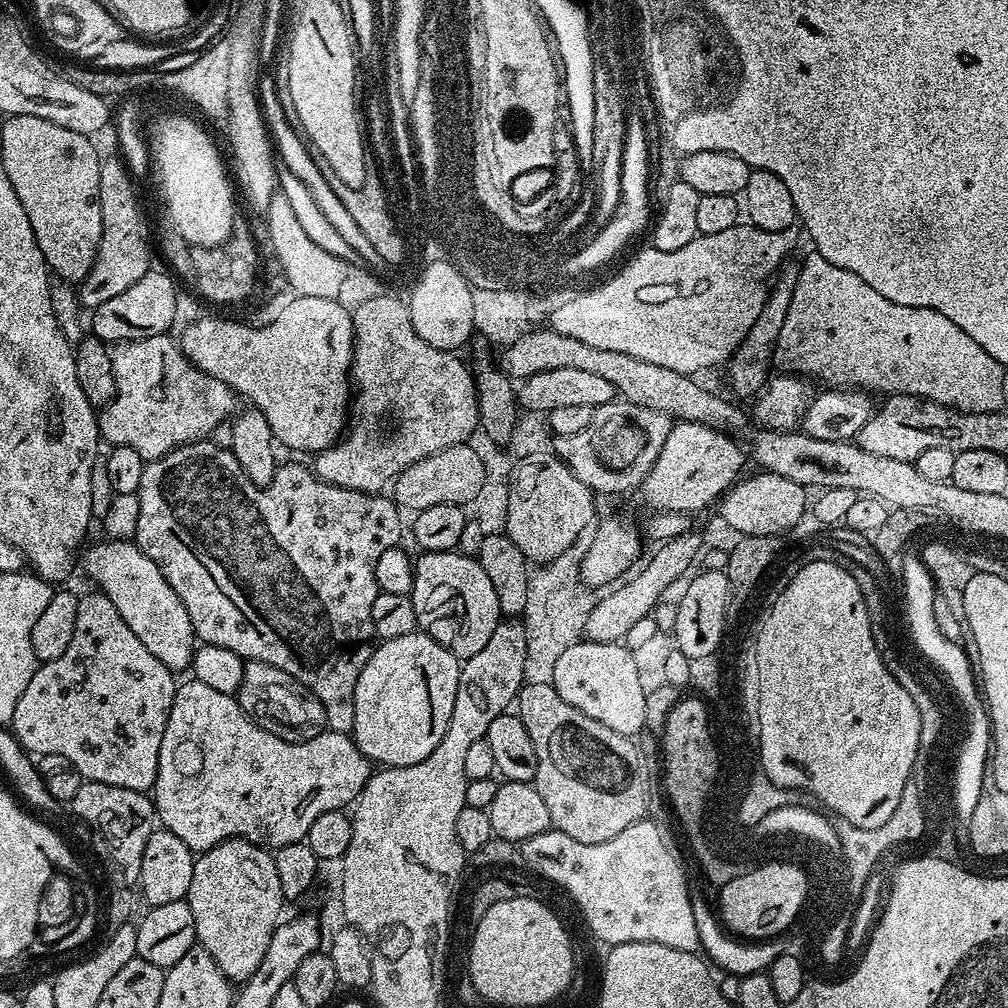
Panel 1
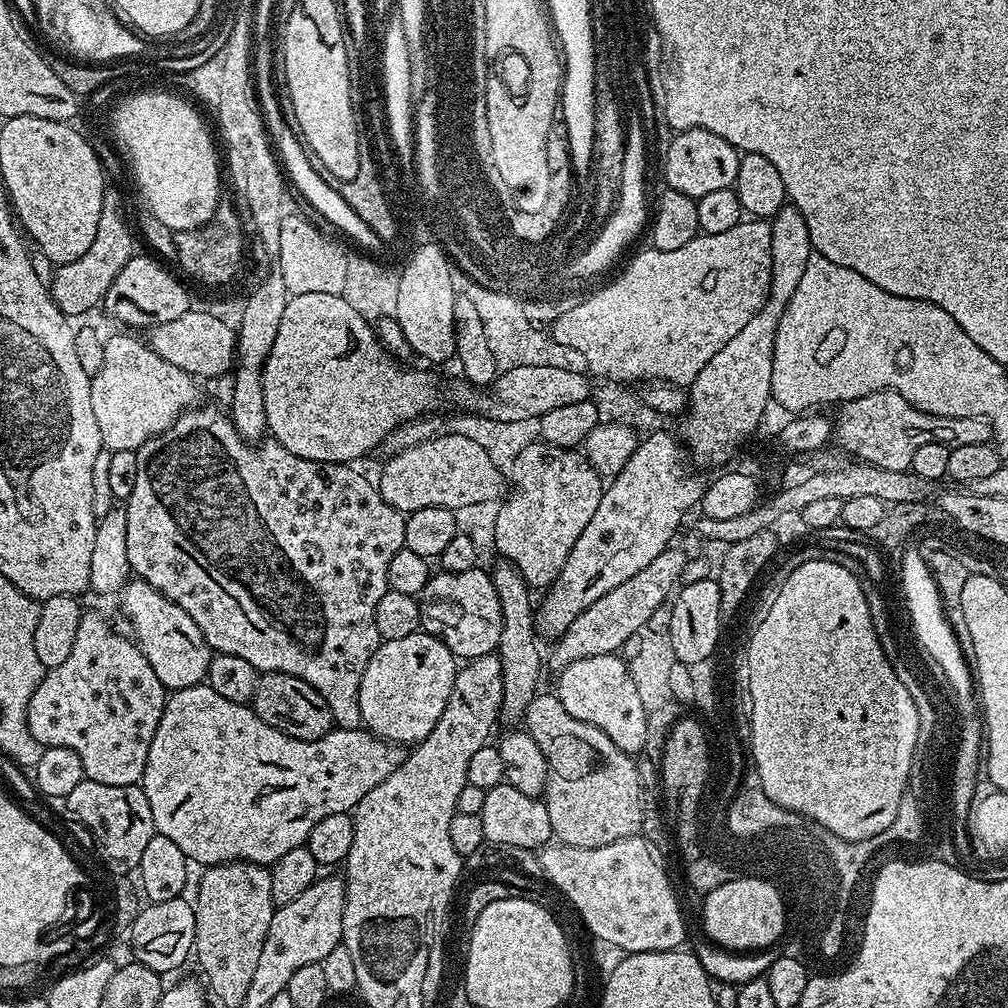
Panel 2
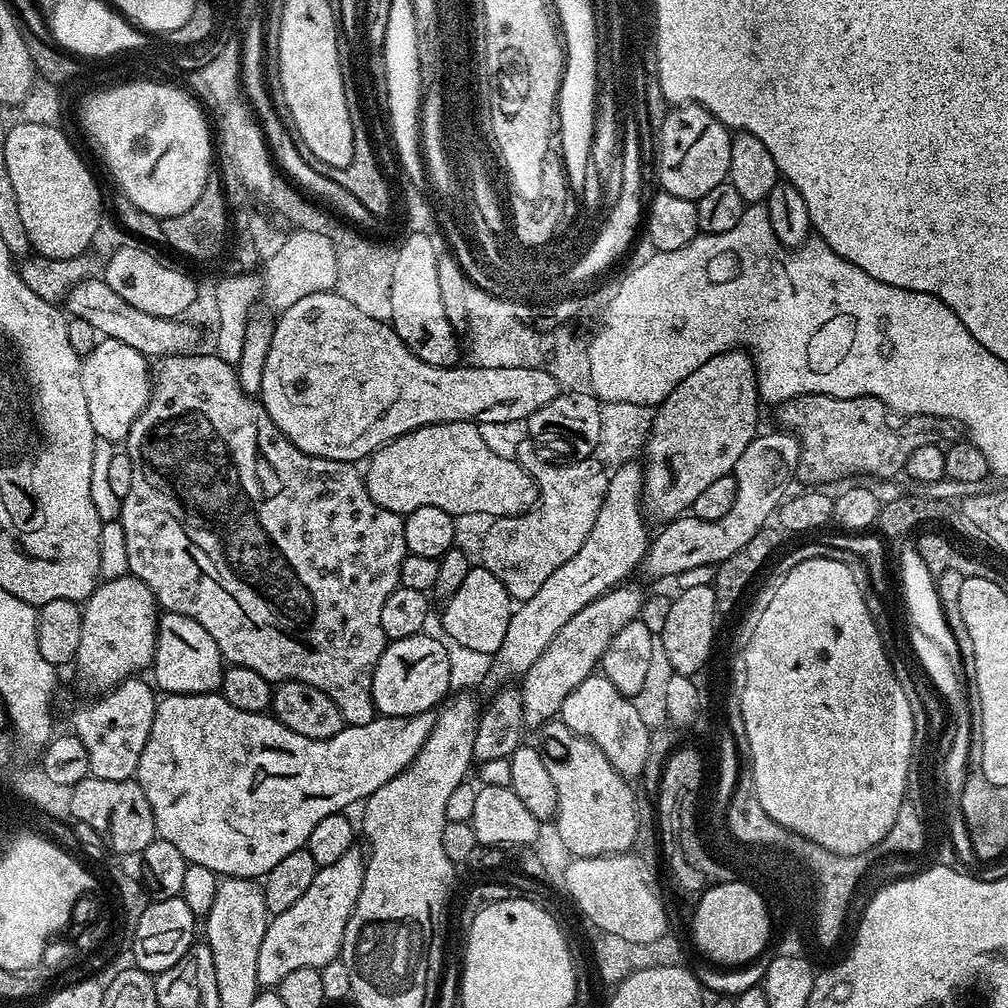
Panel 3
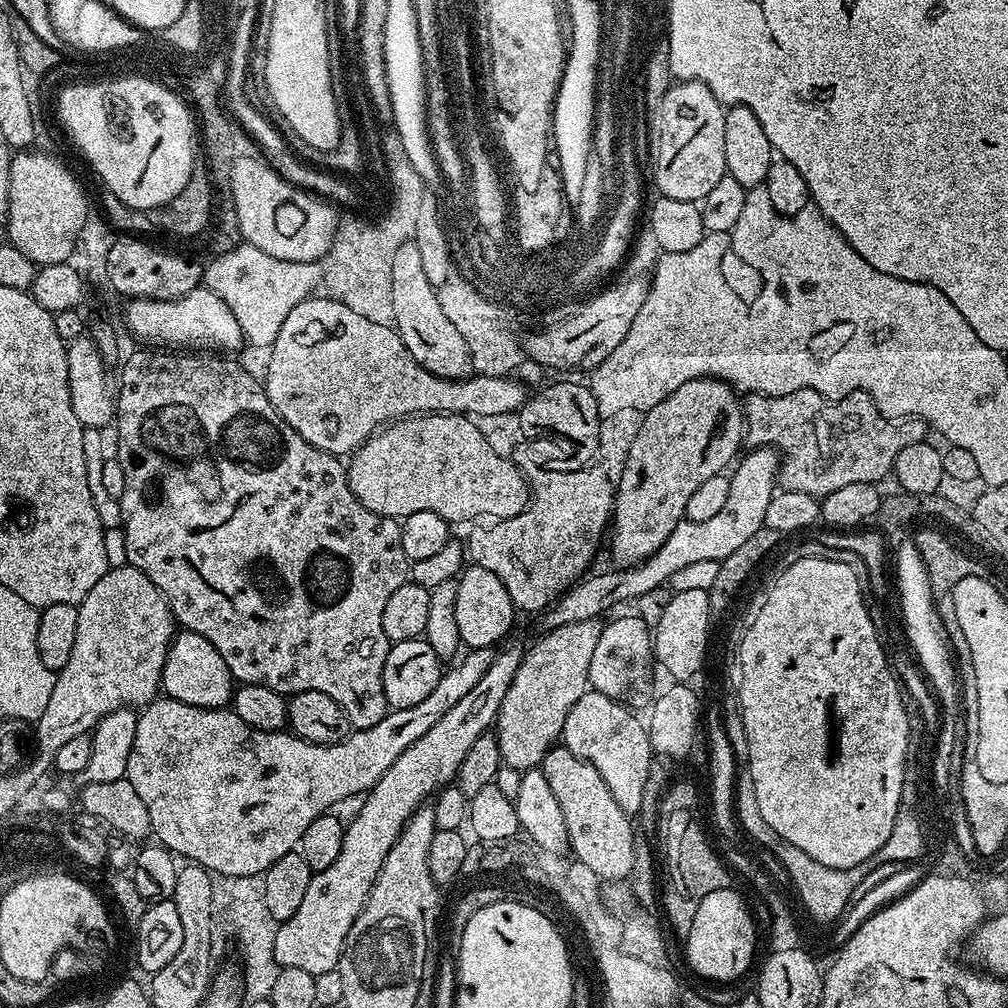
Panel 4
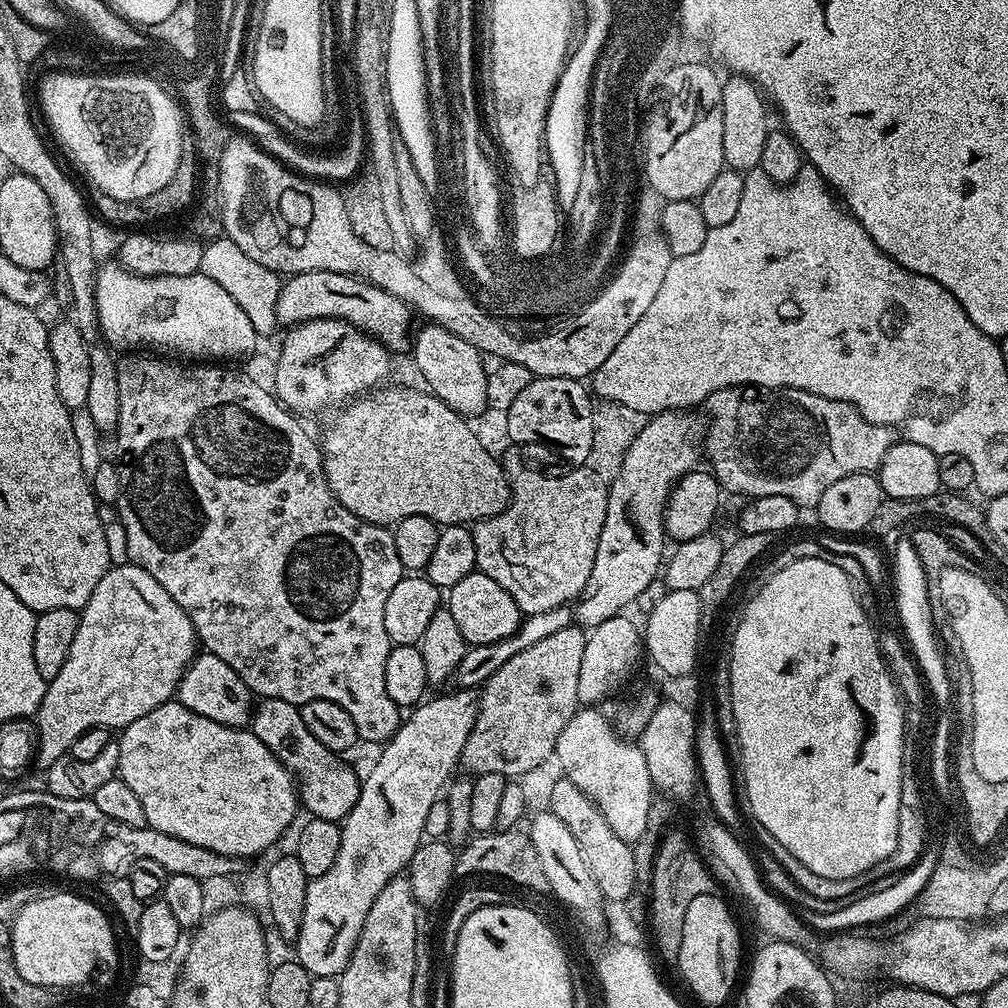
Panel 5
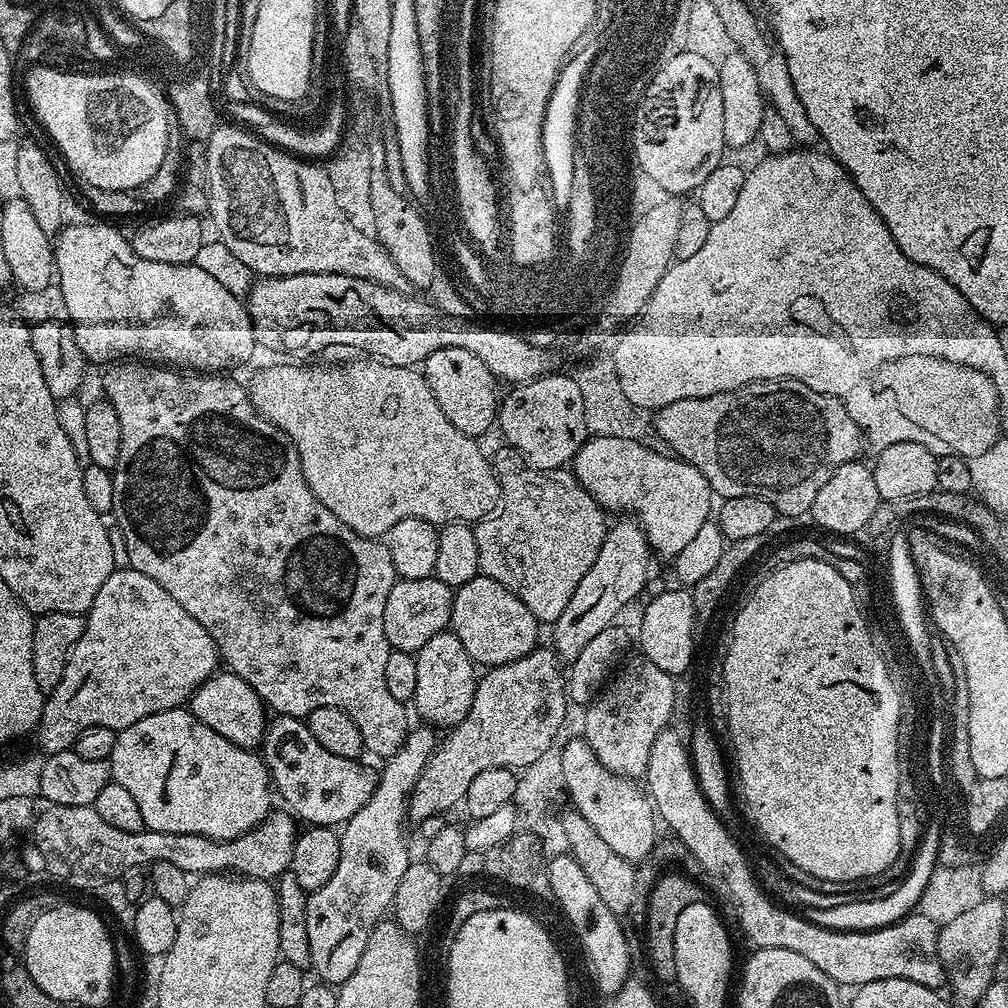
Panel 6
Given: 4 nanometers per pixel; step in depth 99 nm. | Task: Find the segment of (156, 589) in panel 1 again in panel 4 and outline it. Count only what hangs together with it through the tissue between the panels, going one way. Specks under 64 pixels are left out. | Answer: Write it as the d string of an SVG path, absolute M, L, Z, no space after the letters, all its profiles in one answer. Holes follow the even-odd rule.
M180 630L173 635L160 683L167 699L186 702L186 706L228 708L232 703L234 681L230 670L226 662L222 662L222 654L218 654L218 650L214 650L214 646L210 646L202 634Z

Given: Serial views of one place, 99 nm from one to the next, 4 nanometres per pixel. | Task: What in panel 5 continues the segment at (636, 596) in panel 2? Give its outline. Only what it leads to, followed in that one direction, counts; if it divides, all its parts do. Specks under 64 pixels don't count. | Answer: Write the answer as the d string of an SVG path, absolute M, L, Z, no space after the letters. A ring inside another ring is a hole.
M579 626L558 630L558 634L542 638L542 642L522 650L522 654L514 654L510 662L494 670L494 674L482 686L478 718L464 747L464 753L460 756L460 764L472 771L468 771L469 773L476 776L502 774L506 778L524 778L520 776L553 759L558 734L562 734L566 722L570 722L570 718L574 718L581 707L578 698L578 674L581 673L585 639L585 629Z

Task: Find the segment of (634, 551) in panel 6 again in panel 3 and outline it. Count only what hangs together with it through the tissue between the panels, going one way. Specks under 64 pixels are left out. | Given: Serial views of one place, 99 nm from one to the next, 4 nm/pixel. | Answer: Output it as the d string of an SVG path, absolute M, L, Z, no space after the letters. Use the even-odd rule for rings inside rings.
M733 350L723 352L722 354L710 358L702 366L698 366L698 370L694 370L694 374L690 374L686 378L682 378L682 382L678 382L678 386L674 386L674 390L670 390L670 394L655 409L655 417L652 429L649 430L646 451L643 453L642 467L644 469L644 495L642 497L642 507L649 517L652 516L659 522L667 522L675 520L677 516L683 516L689 511L694 502L694 498L698 498L698 494L702 494L702 490L706 490L706 486L710 486L710 482L714 482L717 478L729 475L735 469L738 458L742 458L742 450L746 450L746 446L750 446L750 442L758 435L758 427L756 423L760 420L760 408L762 409L762 401L760 391L756 385L756 366L753 357L744 350Z

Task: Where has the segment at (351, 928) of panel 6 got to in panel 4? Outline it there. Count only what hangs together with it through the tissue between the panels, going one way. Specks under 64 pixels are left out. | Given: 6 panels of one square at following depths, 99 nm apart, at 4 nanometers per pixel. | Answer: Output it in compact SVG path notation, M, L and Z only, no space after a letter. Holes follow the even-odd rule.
M501 647L496 653L496 660L482 674L482 679L475 684L463 698L458 698L455 706L450 706L418 742L414 742L402 754L398 754L398 759L394 761L394 766L378 778L378 782L373 788L369 788L363 797L364 805L356 812L356 817L347 821L344 837L342 838L342 851L338 858L334 858L331 866L326 866L326 870L313 872L310 878L310 886L306 886L306 894L302 898L298 910L290 919L283 921L277 930L277 938L274 939L274 958L280 968L293 968L294 970L306 970L311 976L326 974L333 971L339 965L340 955L346 942L346 934L350 934L350 926L362 914L362 910L368 901L370 890L382 870L382 862L386 862L386 854L398 842L402 830L408 824L408 820L425 803L424 800L433 795L441 786L448 786L457 779L457 772L462 766L462 760L470 751L470 746L478 741L480 735L487 733L495 725L496 716L502 706L502 698L506 698L506 690L510 690L510 682L514 682L514 674L518 674L518 666L522 655L521 649Z

